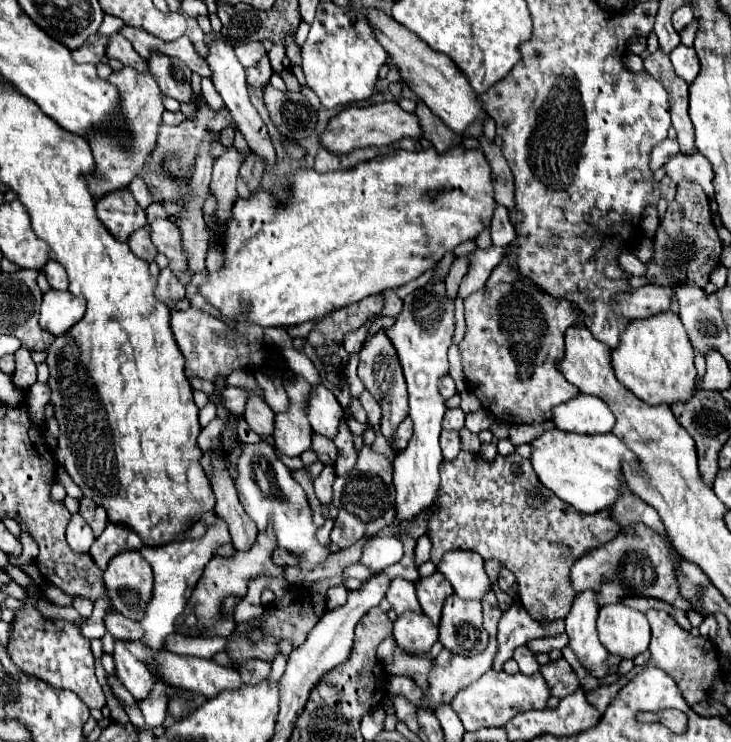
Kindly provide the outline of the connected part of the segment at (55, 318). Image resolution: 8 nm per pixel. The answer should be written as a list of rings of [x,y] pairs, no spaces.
[[[49,289],[43,295],[39,325],[55,337],[69,331],[85,315],[85,299],[71,295],[69,291]]]

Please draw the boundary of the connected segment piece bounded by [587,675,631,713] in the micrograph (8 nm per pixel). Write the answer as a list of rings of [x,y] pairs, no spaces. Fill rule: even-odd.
[[[631,675],[621,677],[621,679],[619,679],[617,683],[613,683],[613,685],[599,687],[599,689],[595,689],[595,691],[589,691],[589,693],[587,693],[587,701],[593,703],[599,713],[605,713],[605,709],[609,707],[609,703],[613,701],[613,697],[619,693],[619,689],[629,681],[629,677],[631,677]]]

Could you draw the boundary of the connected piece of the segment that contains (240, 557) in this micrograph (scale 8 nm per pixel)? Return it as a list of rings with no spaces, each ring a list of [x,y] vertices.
[[[269,525],[269,529],[265,529],[265,533],[257,535],[257,541],[253,543],[253,549],[249,549],[249,553],[233,553],[229,557],[221,557],[215,555],[207,567],[205,573],[201,577],[201,581],[197,583],[187,609],[197,609],[197,617],[201,617],[201,621],[205,621],[205,629],[209,629],[209,637],[229,637],[235,631],[235,619],[233,617],[217,617],[217,609],[221,609],[221,601],[225,597],[245,597],[247,593],[247,583],[255,577],[285,577],[285,569],[277,567],[271,559],[273,551],[277,547],[277,537],[273,537],[273,525]]]

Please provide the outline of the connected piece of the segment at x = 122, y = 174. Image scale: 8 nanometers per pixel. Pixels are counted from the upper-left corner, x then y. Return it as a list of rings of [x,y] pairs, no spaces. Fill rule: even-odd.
[[[125,67],[119,73],[109,75],[109,83],[117,85],[119,99],[121,103],[121,113],[123,117],[123,126],[131,137],[131,143],[122,145],[114,137],[103,131],[92,131],[86,139],[89,141],[93,157],[97,157],[97,165],[91,173],[85,175],[87,187],[93,195],[93,199],[101,199],[105,193],[117,191],[127,187],[133,177],[139,175],[143,165],[147,163],[147,157],[151,155],[155,141],[157,141],[157,129],[161,125],[161,113],[165,111],[161,103],[161,91],[153,79],[153,75],[147,73],[137,73],[133,67]]]

